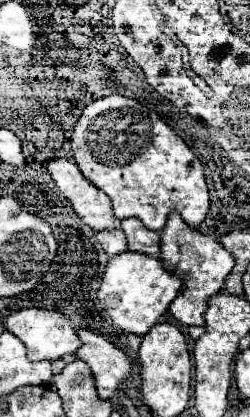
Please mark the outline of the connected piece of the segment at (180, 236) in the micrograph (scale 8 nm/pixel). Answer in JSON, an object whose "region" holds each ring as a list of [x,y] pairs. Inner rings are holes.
{"region":[[[172,211],[162,231],[162,261],[164,265],[170,265],[172,271],[180,273],[182,279],[186,279],[182,287],[182,295],[178,295],[170,303],[168,311],[184,325],[204,325],[206,323],[204,313],[208,309],[208,301],[212,295],[224,289],[224,283],[234,267],[234,257],[216,239],[188,227],[182,221],[180,213]]]}

